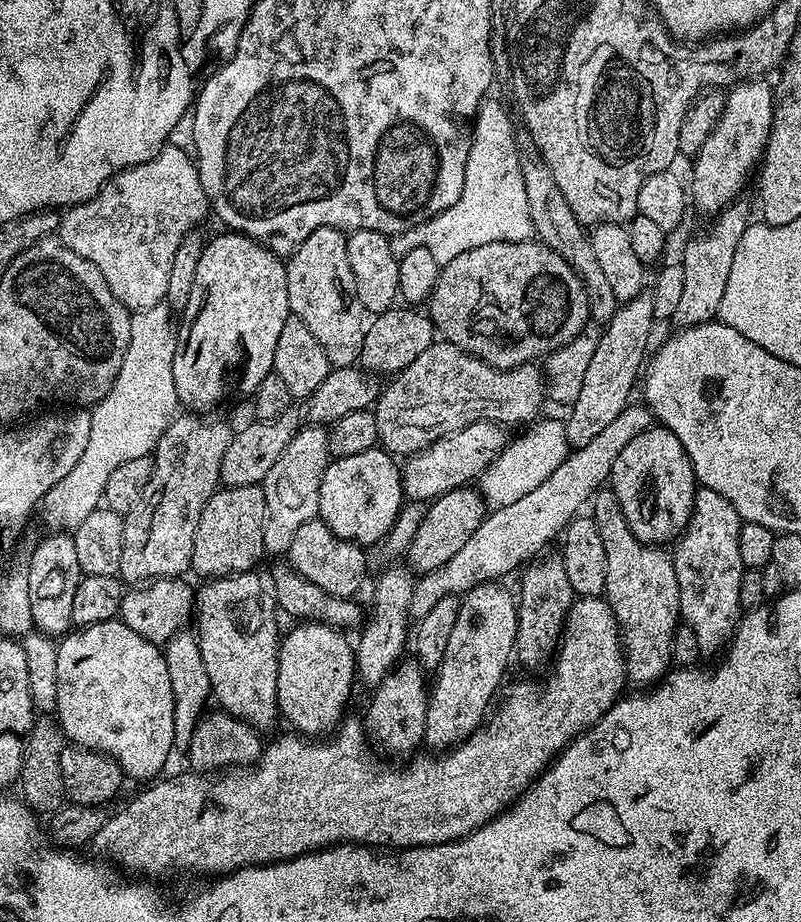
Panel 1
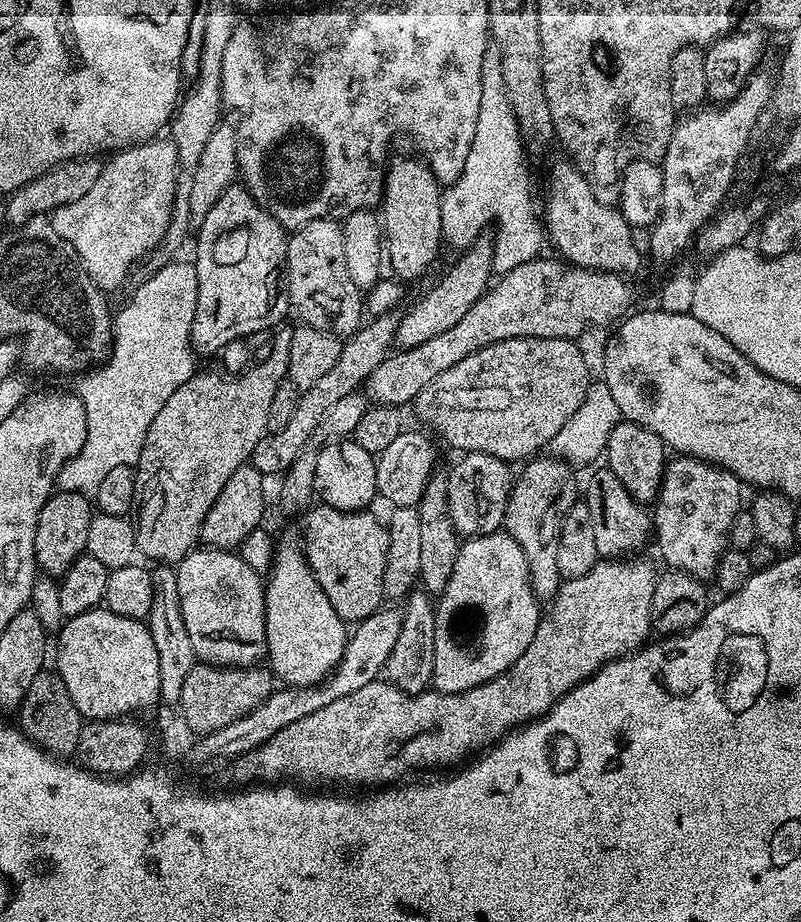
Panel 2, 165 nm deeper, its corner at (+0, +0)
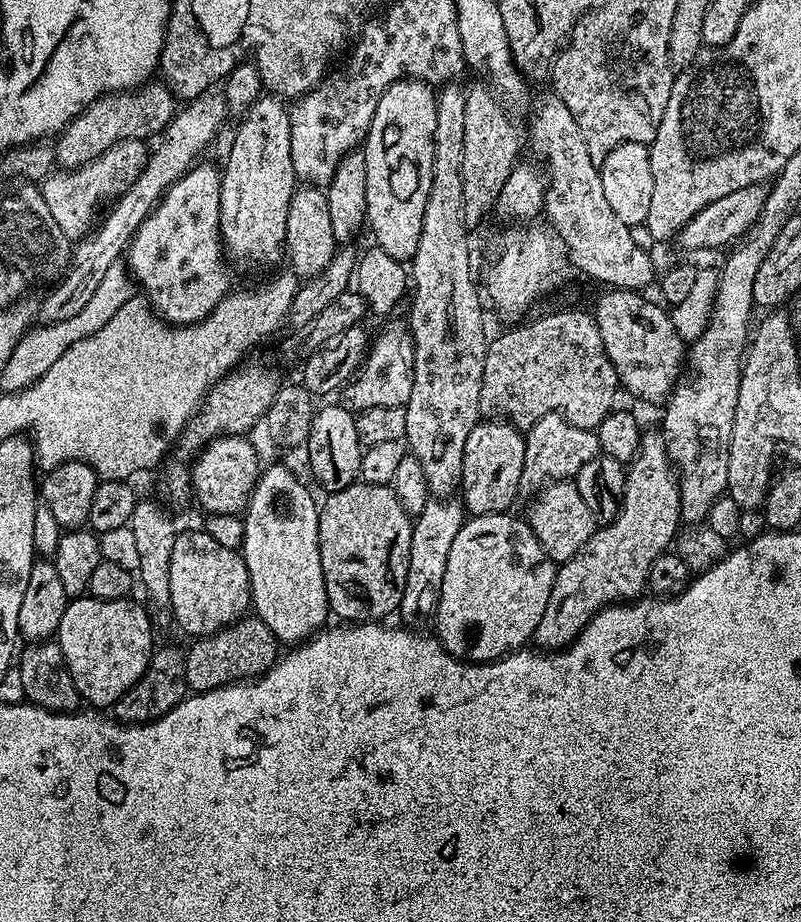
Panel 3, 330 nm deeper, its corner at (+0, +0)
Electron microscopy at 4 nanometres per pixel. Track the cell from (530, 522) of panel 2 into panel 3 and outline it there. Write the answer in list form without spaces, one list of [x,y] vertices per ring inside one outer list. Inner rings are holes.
[[[556,412],[538,418],[538,422],[534,422],[534,426],[527,429],[524,436],[524,449],[526,458],[522,462],[520,483],[520,491],[524,494],[539,493],[545,484],[550,484],[553,480],[571,481],[578,474],[578,470],[586,466],[586,462],[601,455],[600,443],[593,429],[574,426]]]

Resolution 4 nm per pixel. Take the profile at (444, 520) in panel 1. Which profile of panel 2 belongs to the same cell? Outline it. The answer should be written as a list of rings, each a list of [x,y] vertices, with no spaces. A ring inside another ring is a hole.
[[[481,452],[465,453],[462,459],[451,471],[447,473],[447,494],[450,502],[450,518],[454,522],[457,532],[461,537],[471,538],[473,536],[485,536],[491,532],[501,531],[506,506],[508,505],[508,495],[512,492],[514,483],[514,472],[511,472],[509,461],[499,460],[490,454]]]

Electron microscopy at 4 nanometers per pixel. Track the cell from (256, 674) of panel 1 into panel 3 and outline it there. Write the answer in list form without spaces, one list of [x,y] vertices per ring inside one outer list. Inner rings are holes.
[[[181,531],[174,542],[174,550],[170,550],[170,602],[170,616],[174,624],[176,620],[177,626],[182,631],[189,632],[189,637],[192,638],[209,636],[241,619],[249,611],[252,602],[250,578],[243,555],[235,548],[214,542],[214,538],[210,538],[206,531]]]

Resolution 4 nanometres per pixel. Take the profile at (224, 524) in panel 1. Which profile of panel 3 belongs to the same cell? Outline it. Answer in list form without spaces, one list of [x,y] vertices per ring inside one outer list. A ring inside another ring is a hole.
[[[247,435],[218,436],[209,444],[205,444],[195,457],[190,468],[190,488],[193,499],[196,498],[207,515],[235,516],[246,509],[256,479],[262,471],[260,456],[248,439]]]

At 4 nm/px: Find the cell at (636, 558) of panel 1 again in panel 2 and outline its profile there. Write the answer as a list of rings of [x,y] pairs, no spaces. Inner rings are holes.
[[[606,466],[600,469],[588,480],[588,496],[586,502],[590,506],[590,518],[594,521],[594,538],[598,541],[598,554],[601,558],[624,558],[635,550],[639,544],[644,544],[654,532],[654,520],[646,513],[645,505],[638,503],[622,486],[618,474],[614,474]]]

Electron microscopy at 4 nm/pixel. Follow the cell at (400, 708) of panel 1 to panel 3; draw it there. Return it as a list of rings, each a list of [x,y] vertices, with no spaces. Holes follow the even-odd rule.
[[[429,498],[426,506],[415,516],[410,534],[410,562],[406,566],[406,582],[402,590],[402,602],[398,609],[403,623],[420,626],[436,615],[436,603],[442,590],[442,578],[446,575],[446,558],[450,558],[450,546],[462,530],[466,519],[466,509],[459,499],[448,498],[441,502]]]

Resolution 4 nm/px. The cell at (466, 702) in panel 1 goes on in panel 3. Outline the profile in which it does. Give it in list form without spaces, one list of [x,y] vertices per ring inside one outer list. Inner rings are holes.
[[[495,512],[465,519],[450,546],[450,558],[446,558],[446,575],[442,578],[442,590],[436,603],[434,635],[450,655],[465,662],[498,660],[525,647],[535,637],[546,602],[550,602],[557,565],[538,542],[527,519],[520,517],[519,520],[512,515]]]

